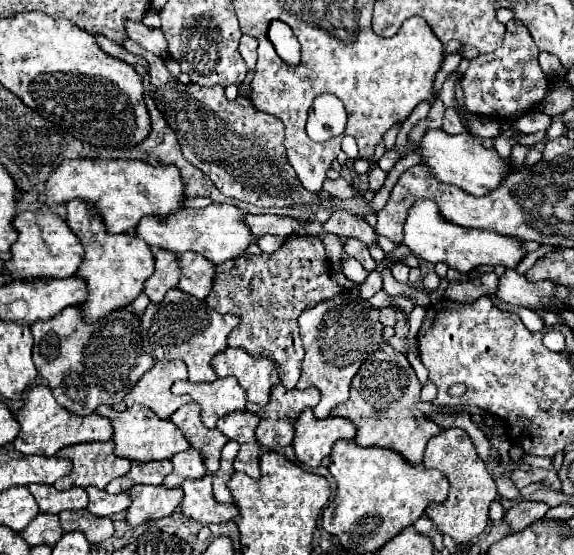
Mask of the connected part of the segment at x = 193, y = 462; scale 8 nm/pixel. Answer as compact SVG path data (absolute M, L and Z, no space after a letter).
M185 450L179 452L171 458L173 464L173 472L163 480L165 488L179 488L183 484L183 480L187 478L203 478L207 474L205 466L203 466L203 458L197 450Z

